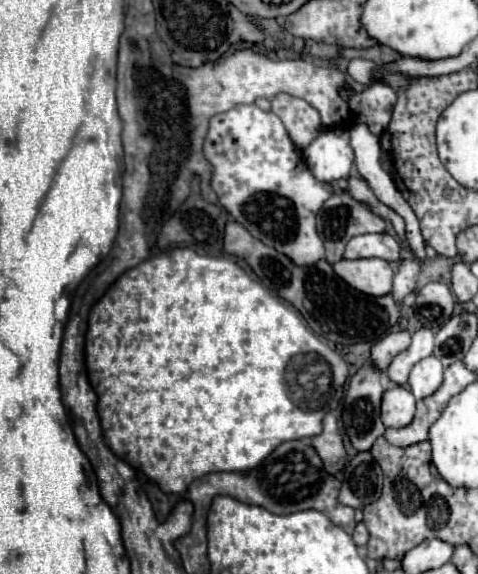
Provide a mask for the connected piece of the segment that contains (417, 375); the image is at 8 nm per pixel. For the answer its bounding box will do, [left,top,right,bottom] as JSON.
[409,356,443,400]

